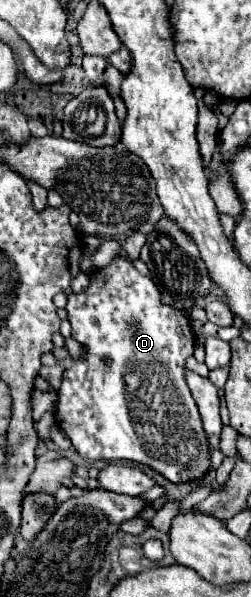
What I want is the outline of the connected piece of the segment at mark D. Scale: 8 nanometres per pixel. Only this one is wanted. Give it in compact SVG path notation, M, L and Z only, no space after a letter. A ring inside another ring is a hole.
M119 258L113 264L101 268L101 274L97 276L97 280L91 280L91 286L87 288L87 292L85 294L77 294L77 296L71 294L65 308L69 312L69 322L73 326L73 338L79 340L81 344L85 344L85 348L87 348L85 360L75 360L75 364L65 370L63 384L59 388L57 410L55 410L57 424L69 436L69 440L73 442L73 448L87 460L105 460L105 462L131 460L131 462L137 462L137 464L151 466L153 470L157 470L159 474L163 474L167 480L171 480L175 484L203 478L203 474L209 470L209 444L207 444L207 436L205 436L205 432L201 428L201 418L199 418L195 400L191 398L191 392L189 392L187 382L185 382L185 362L193 356L193 348L195 348L195 334L193 334L193 326L191 326L189 314L187 312L179 312L171 304L163 304L161 292L157 290L153 280L143 276L125 258ZM105 358L109 358L111 364L105 364Z

